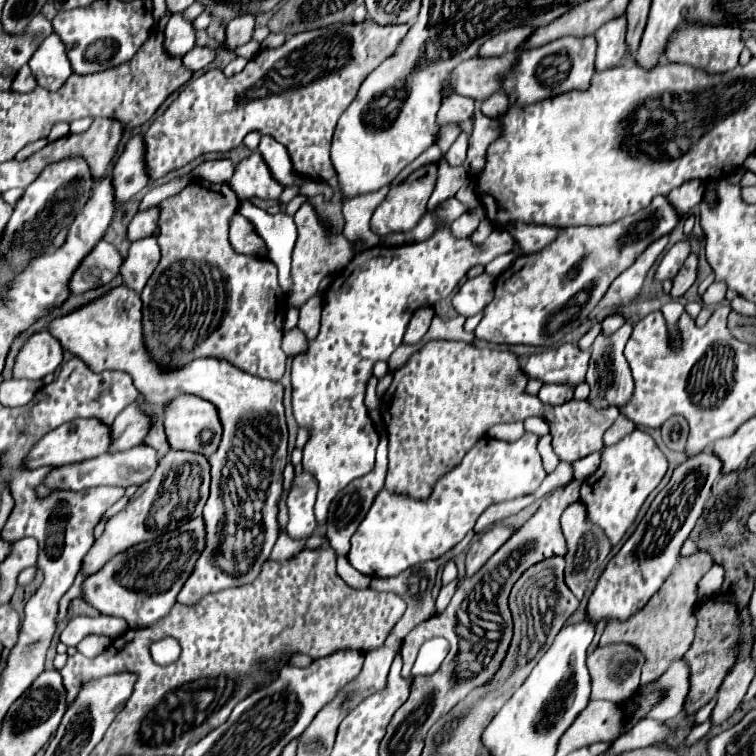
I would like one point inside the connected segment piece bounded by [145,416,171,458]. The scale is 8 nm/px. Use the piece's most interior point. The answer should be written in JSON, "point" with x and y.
{"point":[156,438]}

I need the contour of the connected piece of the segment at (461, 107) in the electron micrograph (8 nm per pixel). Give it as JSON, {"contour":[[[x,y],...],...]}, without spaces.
{"contour":[[[453,90],[449,96],[443,98],[443,104],[439,108],[439,114],[437,114],[439,128],[449,126],[449,124],[463,124],[465,120],[471,118],[473,108],[475,108],[475,100],[465,98],[465,96],[459,96]]]}

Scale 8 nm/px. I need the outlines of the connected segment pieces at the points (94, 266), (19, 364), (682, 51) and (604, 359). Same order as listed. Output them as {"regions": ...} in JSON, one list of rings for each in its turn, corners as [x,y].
{"regions":[[[[101,240],[83,258],[83,264],[79,266],[79,270],[73,272],[69,290],[75,292],[75,294],[81,294],[85,290],[91,290],[95,286],[101,286],[101,284],[111,282],[111,278],[115,274],[119,274],[121,262],[123,260],[121,260],[119,252],[115,250],[115,246],[111,246],[109,242]]],[[[49,332],[31,334],[21,346],[15,366],[13,378],[41,380],[47,374],[53,374],[63,360],[63,346]]],[[[683,24],[681,28],[677,28],[679,32],[673,34],[673,38],[667,44],[665,56],[669,62],[673,64],[687,64],[711,74],[723,74],[731,68],[737,66],[739,62],[739,54],[743,50],[743,42],[741,42],[741,30],[739,28],[709,28],[709,26],[695,26],[695,24]]],[[[623,324],[611,336],[599,334],[591,346],[591,362],[589,362],[589,372],[587,372],[587,384],[591,386],[591,394],[587,400],[597,410],[605,410],[611,406],[623,408],[623,404],[627,404],[627,400],[631,400],[631,396],[635,392],[631,366],[627,364],[627,358],[623,354],[623,348],[625,348],[629,336],[631,336],[631,324]]]]}

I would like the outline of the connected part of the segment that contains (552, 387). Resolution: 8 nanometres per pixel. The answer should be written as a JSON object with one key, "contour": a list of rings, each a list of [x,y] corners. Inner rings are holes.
{"contour":[[[545,384],[541,386],[537,396],[545,404],[563,404],[573,398],[573,388],[565,384]]]}

